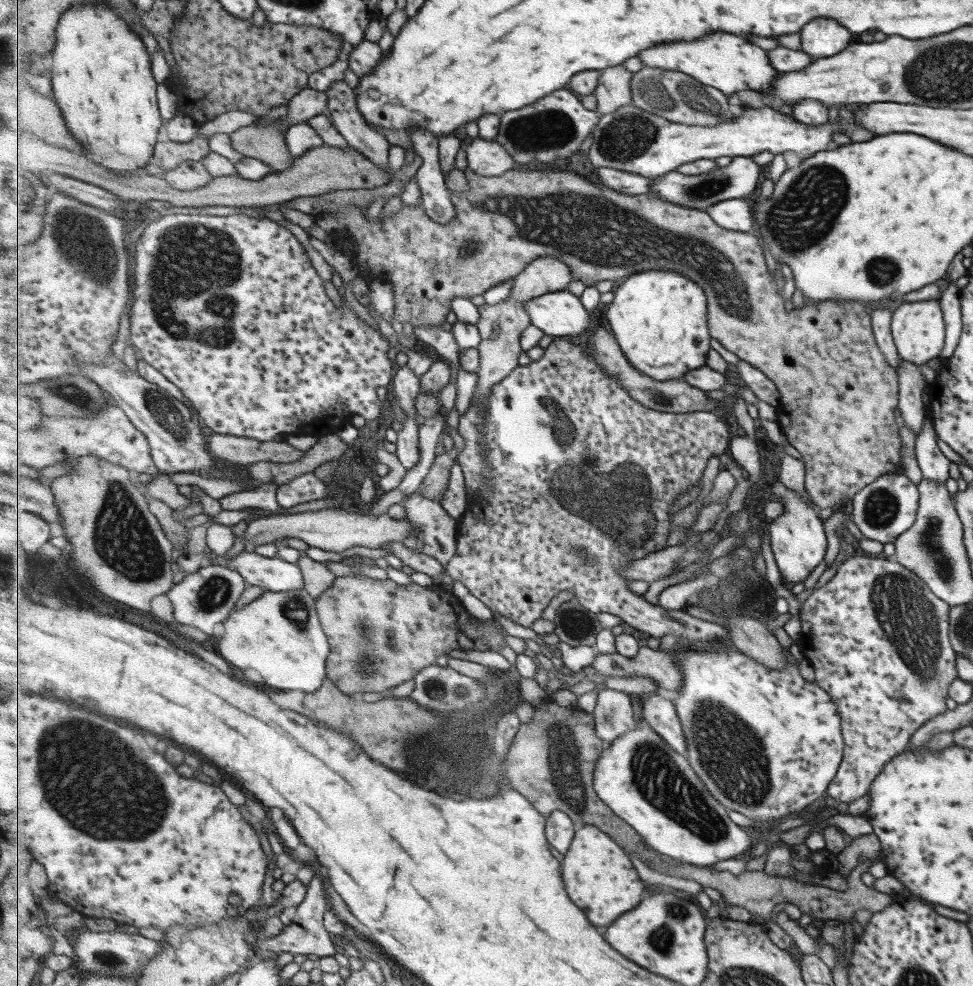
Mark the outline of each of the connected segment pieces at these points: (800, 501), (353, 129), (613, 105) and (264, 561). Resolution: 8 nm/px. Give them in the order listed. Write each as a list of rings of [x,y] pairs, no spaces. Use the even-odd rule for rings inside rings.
[[[779,479],[774,481],[771,491],[782,500],[780,503],[784,512],[772,519],[768,527],[775,564],[785,582],[791,584],[803,582],[813,568],[821,562],[821,558],[825,554],[827,539],[823,534],[821,520],[817,518],[815,511],[806,503],[804,496],[783,486]]]
[[[339,80],[326,93],[328,96],[326,114],[347,144],[362,152],[377,166],[388,168],[393,173],[387,158],[387,149],[391,148],[391,144],[387,143],[385,136],[371,129],[372,126],[360,113],[357,92],[345,80]]]
[[[624,64],[611,66],[601,71],[599,86],[595,89],[597,110],[603,115],[617,112],[633,102],[631,78],[633,74]]]
[[[241,552],[230,558],[230,566],[242,573],[249,585],[264,591],[287,592],[305,589],[305,579],[297,563],[286,562],[278,556],[271,558],[257,552]]]

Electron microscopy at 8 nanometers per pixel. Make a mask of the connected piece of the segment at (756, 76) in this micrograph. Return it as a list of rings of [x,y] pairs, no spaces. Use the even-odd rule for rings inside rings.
[[[715,32],[695,42],[659,44],[643,52],[643,56],[639,58],[644,62],[644,66],[685,72],[703,84],[722,90],[726,95],[735,94],[741,90],[768,93],[774,89],[774,80],[779,74],[767,50],[729,32]]]

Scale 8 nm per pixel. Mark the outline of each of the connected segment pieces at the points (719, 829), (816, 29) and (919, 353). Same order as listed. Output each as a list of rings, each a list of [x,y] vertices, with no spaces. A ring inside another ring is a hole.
[[[645,720],[641,721],[638,728],[618,736],[615,742],[605,747],[595,767],[594,788],[601,800],[607,803],[621,820],[625,820],[643,836],[644,842],[659,850],[659,853],[680,862],[706,867],[719,860],[738,858],[739,854],[752,848],[751,844],[759,836],[755,830],[743,830],[742,826],[729,820],[729,809],[709,790],[705,790],[705,782],[695,773],[688,757],[676,752]]]
[[[819,18],[807,24],[801,32],[800,50],[812,59],[825,58],[837,54],[851,42],[851,34],[837,26],[831,18]]]
[[[937,300],[904,302],[891,313],[890,334],[898,356],[918,367],[931,358],[937,358],[944,346],[943,314]]]

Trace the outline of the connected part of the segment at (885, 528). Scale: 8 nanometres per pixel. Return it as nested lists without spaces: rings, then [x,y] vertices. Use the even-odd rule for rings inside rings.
[[[901,471],[887,472],[857,490],[851,502],[851,520],[857,530],[863,537],[884,545],[893,542],[913,524],[918,507],[918,492],[916,486]]]

